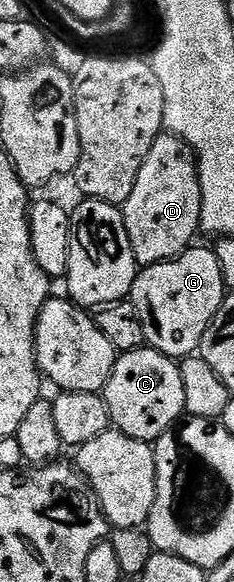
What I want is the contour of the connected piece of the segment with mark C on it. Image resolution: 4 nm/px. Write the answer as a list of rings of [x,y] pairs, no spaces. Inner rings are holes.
[[[140,348],[120,353],[116,357],[115,367],[109,376],[107,386],[101,393],[104,400],[107,401],[112,427],[133,440],[154,444],[159,441],[166,430],[176,425],[185,414],[185,384],[181,384],[179,362],[159,350]]]

